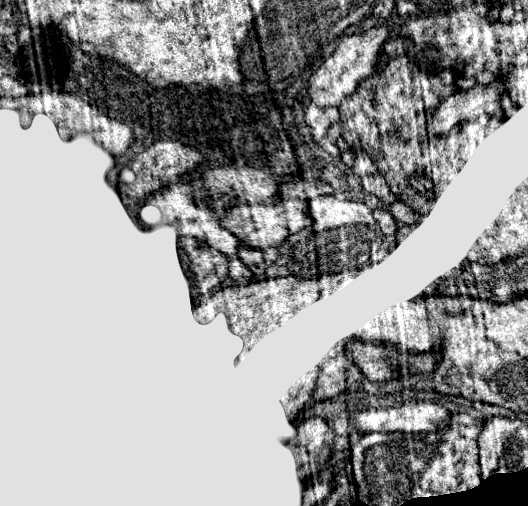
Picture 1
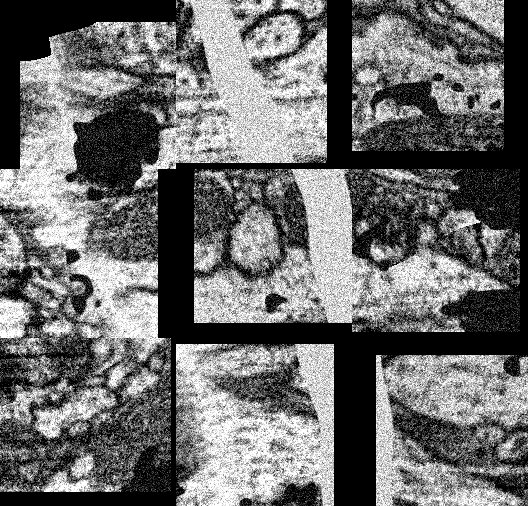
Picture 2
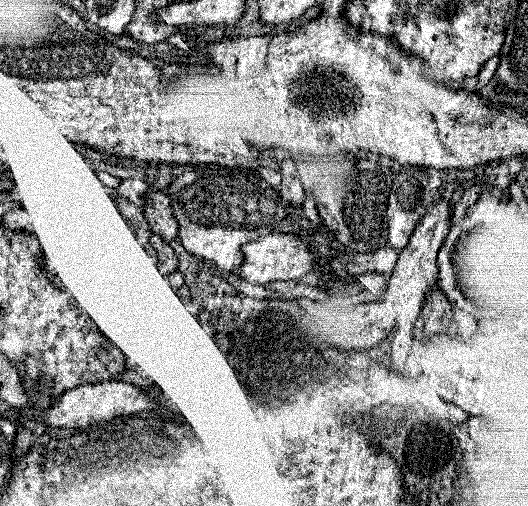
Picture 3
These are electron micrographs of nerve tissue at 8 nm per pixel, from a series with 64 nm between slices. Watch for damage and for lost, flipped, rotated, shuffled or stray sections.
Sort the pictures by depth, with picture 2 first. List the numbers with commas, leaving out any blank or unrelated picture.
2, 1, 3

